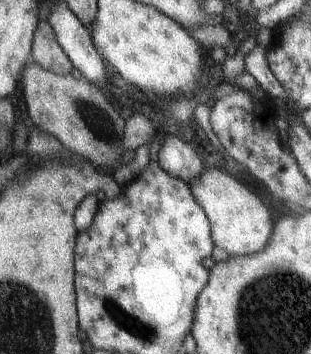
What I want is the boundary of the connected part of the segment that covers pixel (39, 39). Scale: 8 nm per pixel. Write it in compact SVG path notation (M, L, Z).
M40 21L36 32L33 34L31 44L32 60L36 61L43 69L57 75L70 74L73 64L58 44L54 29L48 21Z

